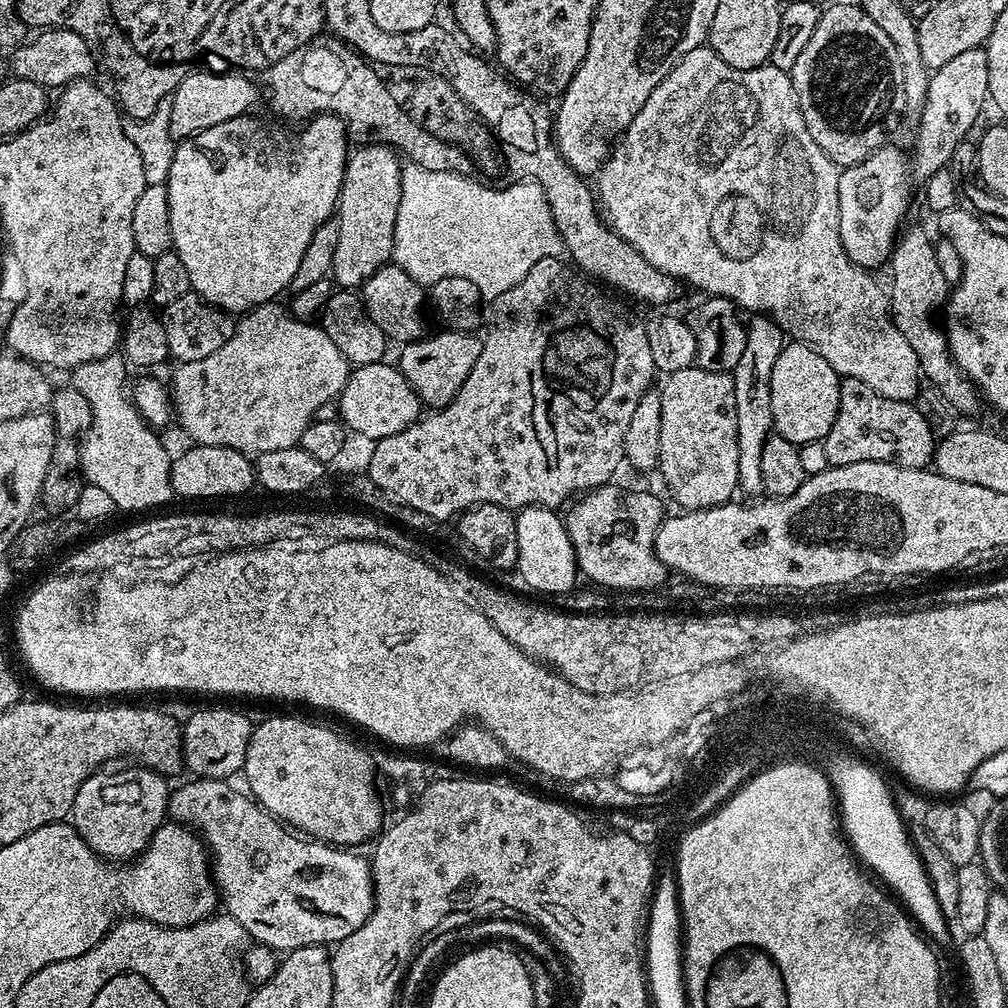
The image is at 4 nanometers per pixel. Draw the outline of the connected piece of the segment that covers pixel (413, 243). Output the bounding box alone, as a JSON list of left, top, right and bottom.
[392,162,560,298]

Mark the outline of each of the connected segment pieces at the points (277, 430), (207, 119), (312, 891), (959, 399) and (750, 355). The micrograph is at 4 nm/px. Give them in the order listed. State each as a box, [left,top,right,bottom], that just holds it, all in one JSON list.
[[170,302,350,454],[168,70,258,142],[167,779,376,954],[886,227,982,413],[730,314,786,496]]

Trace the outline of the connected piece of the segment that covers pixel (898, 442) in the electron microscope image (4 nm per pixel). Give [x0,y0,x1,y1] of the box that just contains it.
[822,377,938,468]

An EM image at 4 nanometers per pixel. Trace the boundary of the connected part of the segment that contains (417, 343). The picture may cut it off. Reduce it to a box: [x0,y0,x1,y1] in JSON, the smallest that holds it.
[398,331,482,410]

